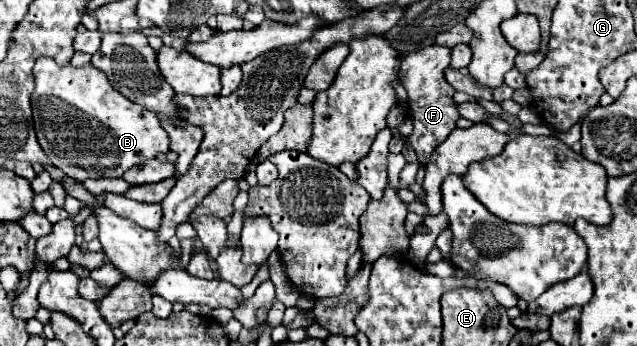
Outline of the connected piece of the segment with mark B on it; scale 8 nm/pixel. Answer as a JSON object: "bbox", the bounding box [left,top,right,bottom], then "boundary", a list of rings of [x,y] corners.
{"bbox":[31,57,169,181],"boundary":[[[39,57],[33,67],[35,77],[35,93],[31,97],[33,105],[33,121],[35,133],[39,139],[41,149],[51,159],[55,167],[59,167],[67,177],[85,181],[85,179],[99,179],[99,177],[121,177],[127,169],[135,165],[143,165],[149,159],[157,157],[159,153],[169,151],[169,137],[161,127],[155,113],[135,105],[121,93],[117,93],[105,73],[95,69],[91,63],[85,67],[59,67],[51,57]]]}

